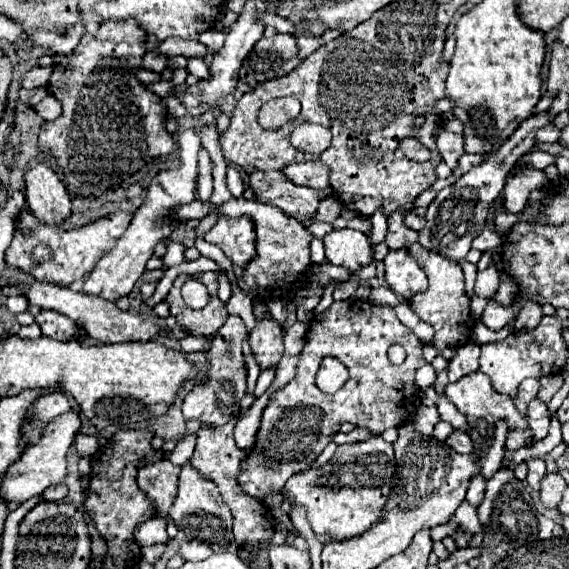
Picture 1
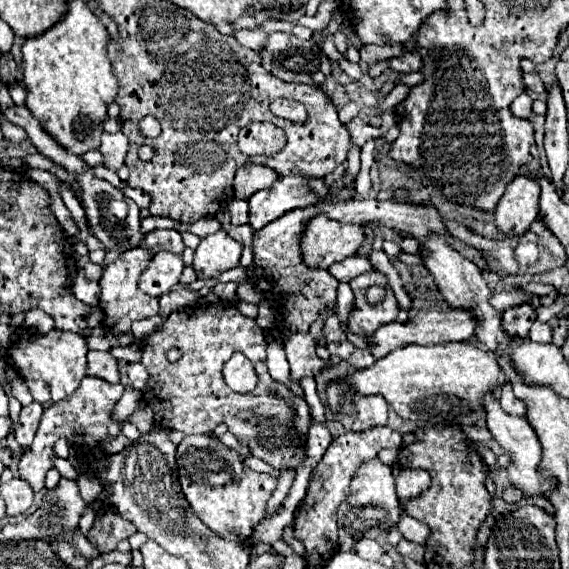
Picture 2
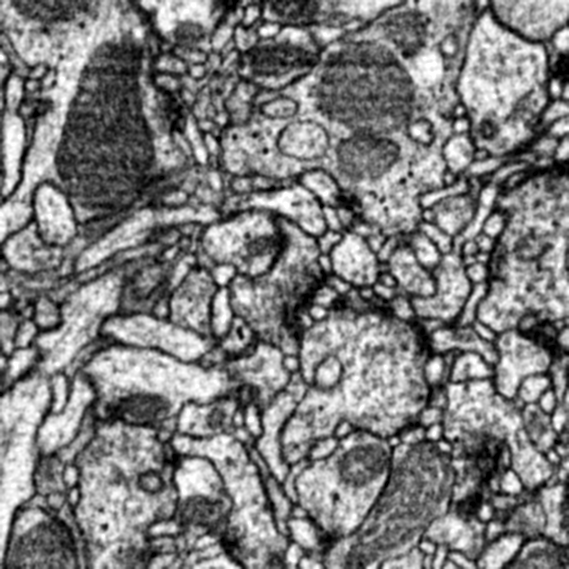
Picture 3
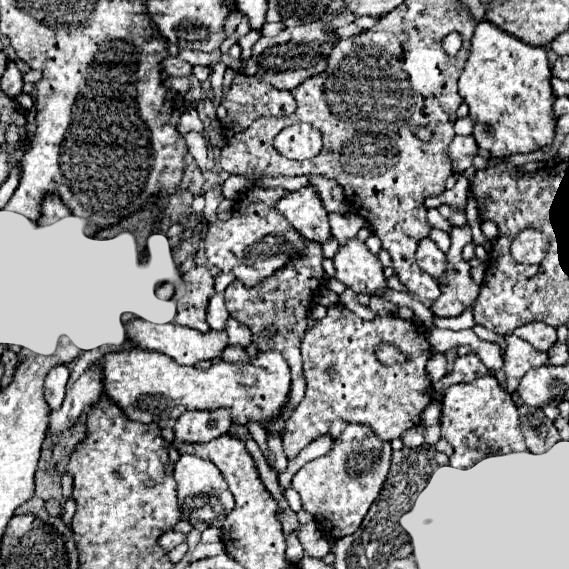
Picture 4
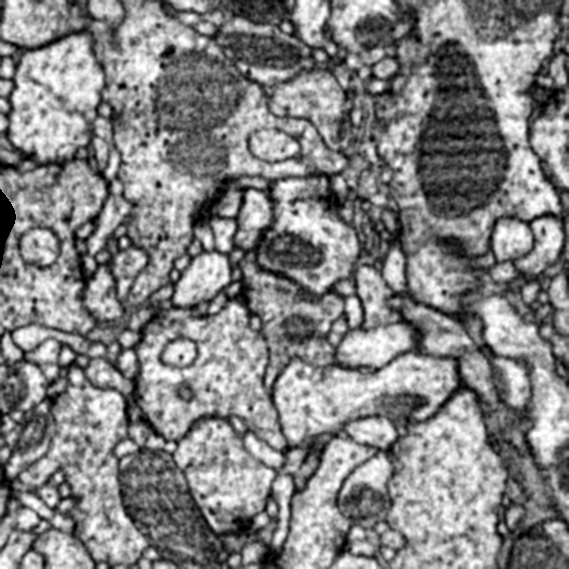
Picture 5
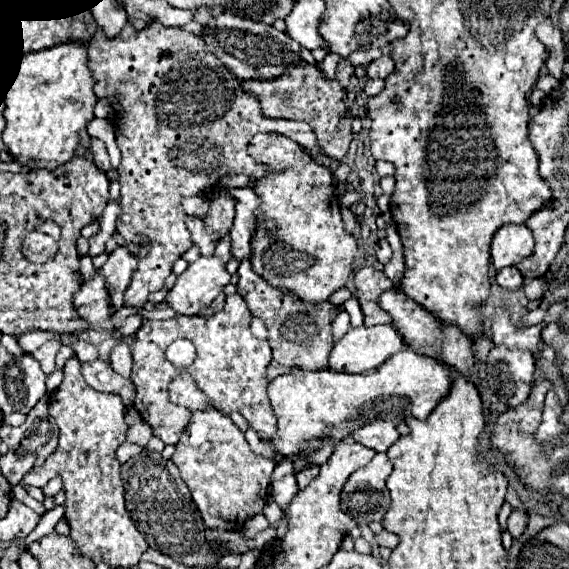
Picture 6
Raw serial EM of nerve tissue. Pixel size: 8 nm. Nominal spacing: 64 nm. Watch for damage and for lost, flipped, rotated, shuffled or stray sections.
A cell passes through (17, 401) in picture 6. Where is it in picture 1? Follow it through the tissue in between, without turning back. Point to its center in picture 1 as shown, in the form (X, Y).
(526, 391)

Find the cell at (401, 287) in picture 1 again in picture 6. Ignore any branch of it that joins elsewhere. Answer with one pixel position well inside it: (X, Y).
(180, 118)

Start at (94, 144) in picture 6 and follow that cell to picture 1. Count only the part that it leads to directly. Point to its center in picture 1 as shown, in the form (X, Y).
(451, 145)

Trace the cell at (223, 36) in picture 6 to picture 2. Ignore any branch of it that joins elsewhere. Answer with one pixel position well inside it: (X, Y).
(294, 61)

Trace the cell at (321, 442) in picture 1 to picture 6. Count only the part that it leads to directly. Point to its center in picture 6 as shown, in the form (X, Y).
(231, 366)

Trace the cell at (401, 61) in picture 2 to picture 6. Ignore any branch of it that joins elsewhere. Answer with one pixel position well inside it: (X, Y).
(379, 69)

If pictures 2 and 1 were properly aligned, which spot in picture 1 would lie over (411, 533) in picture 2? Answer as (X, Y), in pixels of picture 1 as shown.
(157, 533)

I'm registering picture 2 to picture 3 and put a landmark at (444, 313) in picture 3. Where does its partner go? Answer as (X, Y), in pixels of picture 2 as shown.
(124, 313)

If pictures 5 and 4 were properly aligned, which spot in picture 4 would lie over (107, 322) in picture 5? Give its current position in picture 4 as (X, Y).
(461, 322)

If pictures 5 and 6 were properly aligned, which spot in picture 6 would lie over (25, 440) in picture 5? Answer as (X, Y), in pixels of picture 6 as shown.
(25, 440)

